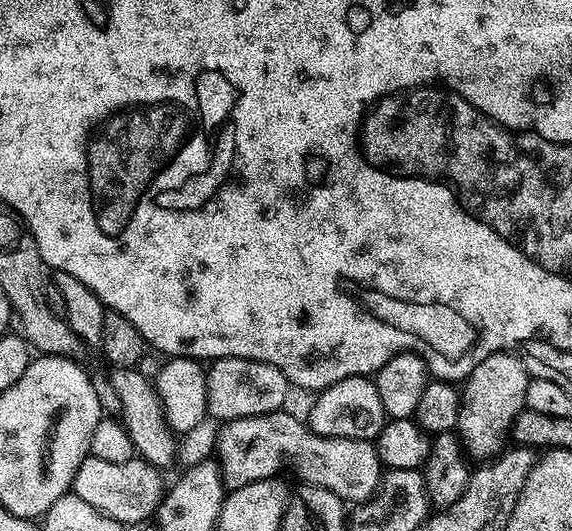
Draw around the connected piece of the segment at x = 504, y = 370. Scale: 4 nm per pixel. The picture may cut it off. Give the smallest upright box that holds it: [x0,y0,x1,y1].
[456,351,530,461]

